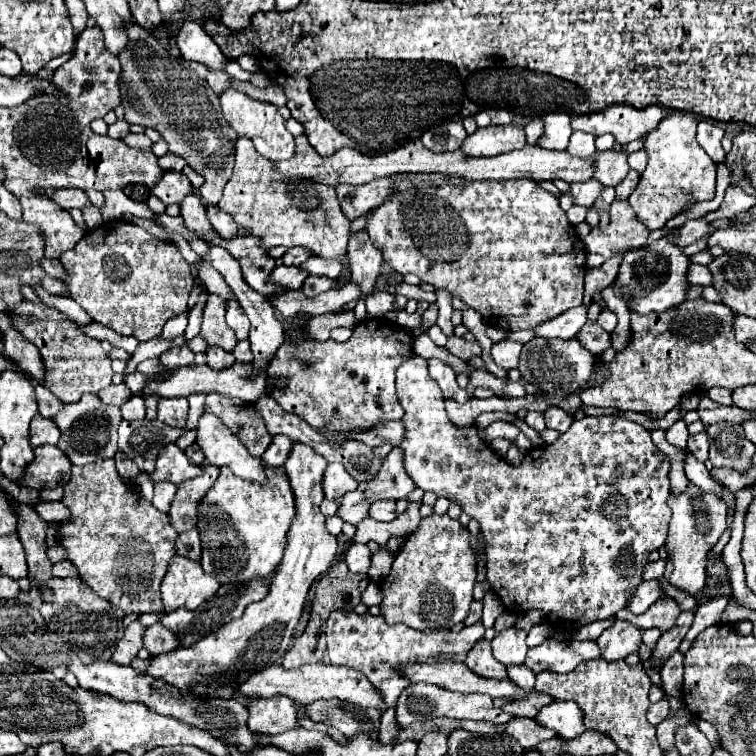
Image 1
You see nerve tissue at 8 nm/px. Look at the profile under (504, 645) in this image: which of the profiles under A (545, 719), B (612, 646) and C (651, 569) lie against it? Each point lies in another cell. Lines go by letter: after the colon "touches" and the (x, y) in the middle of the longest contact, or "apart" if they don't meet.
A: apart
B: apart
C: apart

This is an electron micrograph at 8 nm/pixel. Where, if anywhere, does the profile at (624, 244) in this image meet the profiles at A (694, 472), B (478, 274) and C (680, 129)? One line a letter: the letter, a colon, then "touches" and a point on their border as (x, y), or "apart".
A: apart
B: touches (584, 246)
C: touches (636, 216)

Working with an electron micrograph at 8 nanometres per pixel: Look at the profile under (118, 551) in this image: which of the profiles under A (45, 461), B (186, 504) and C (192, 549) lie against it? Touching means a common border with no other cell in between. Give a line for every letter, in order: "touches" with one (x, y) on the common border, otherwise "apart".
A: touches (69, 477)
B: touches (172, 525)
C: touches (175, 544)

